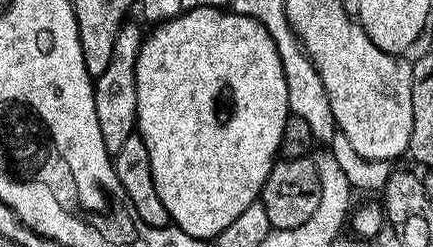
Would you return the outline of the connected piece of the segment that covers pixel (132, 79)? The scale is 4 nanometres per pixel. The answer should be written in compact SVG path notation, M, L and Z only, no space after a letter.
M132 21L125 22L120 28L118 37L114 37L114 54L110 56L110 65L106 65L106 70L94 79L94 113L98 113L102 142L106 144L109 155L113 157L118 153L118 149L122 149L126 137L130 137L136 131L136 110L138 109L136 66L144 36L145 32L139 31Z

